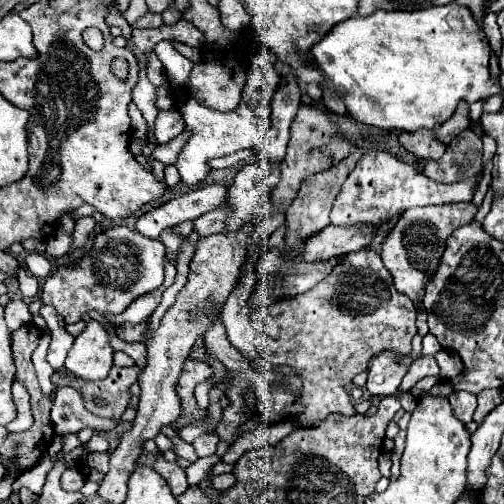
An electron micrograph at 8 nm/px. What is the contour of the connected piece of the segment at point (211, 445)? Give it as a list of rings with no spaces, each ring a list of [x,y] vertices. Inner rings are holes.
[[[207,434],[207,436],[199,436],[193,442],[193,448],[198,458],[211,456],[216,453],[217,444],[219,444],[219,436],[217,434]]]

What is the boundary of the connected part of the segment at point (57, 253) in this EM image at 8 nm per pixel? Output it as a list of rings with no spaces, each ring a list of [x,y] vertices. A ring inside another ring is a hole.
[[[57,230],[55,236],[49,238],[45,254],[51,256],[51,258],[61,258],[69,250],[69,244],[71,244],[71,234],[65,234],[65,232]]]

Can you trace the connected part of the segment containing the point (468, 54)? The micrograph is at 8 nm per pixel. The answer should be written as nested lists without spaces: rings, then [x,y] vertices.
[[[451,2],[451,4],[445,4],[445,6],[435,6],[435,8],[427,8],[421,10],[413,10],[413,12],[385,12],[385,10],[377,10],[375,14],[371,16],[357,16],[357,18],[349,18],[341,24],[337,24],[315,48],[313,48],[313,58],[317,62],[317,66],[323,70],[323,74],[329,78],[329,82],[333,84],[333,88],[343,94],[343,100],[345,100],[345,106],[349,110],[349,116],[361,124],[367,124],[367,126],[377,126],[377,128],[383,128],[383,130],[405,130],[405,132],[415,132],[415,130],[433,130],[437,124],[443,124],[445,120],[449,120],[449,116],[457,110],[457,106],[461,102],[467,102],[467,104],[473,104],[477,100],[487,100],[495,94],[501,94],[503,88],[499,84],[497,78],[491,76],[489,72],[489,60],[491,60],[491,50],[489,50],[489,44],[487,44],[487,38],[481,30],[481,26],[477,22],[473,22],[473,16],[469,12],[469,8],[457,4],[457,2]]]

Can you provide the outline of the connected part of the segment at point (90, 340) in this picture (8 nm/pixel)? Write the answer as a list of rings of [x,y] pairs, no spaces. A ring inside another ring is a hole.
[[[89,320],[67,354],[65,368],[85,380],[103,380],[113,366],[109,332],[97,320]]]

